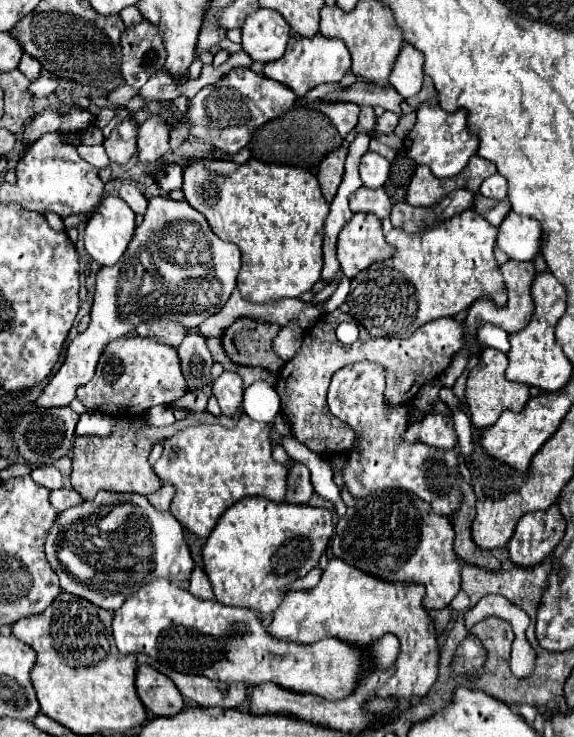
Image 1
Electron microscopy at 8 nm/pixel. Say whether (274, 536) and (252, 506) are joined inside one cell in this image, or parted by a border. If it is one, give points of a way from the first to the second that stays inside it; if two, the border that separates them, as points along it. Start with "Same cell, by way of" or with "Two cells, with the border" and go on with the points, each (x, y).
Same cell, by way of (261, 539), (252, 530)

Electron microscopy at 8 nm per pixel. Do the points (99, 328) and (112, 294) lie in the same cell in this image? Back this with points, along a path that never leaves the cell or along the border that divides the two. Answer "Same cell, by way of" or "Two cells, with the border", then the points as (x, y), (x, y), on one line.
Same cell, by way of (96, 327)

